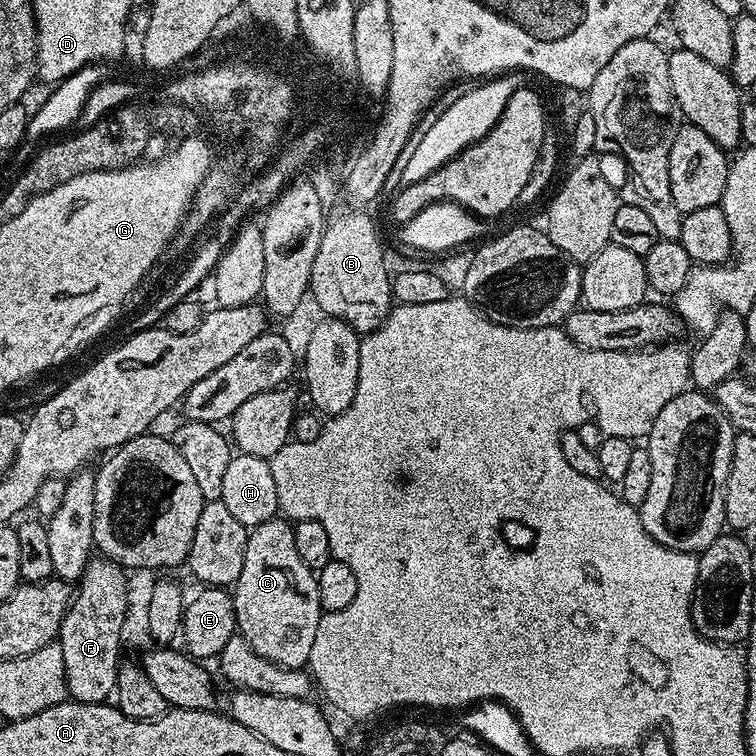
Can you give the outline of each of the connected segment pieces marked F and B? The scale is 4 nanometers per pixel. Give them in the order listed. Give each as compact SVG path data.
M89 559L88 565L80 575L68 613L60 624L58 643L65 662L67 695L79 704L102 704L115 693L116 670L122 660L120 635L124 632L124 615L128 612L128 580L124 576L127 576L125 569L113 560Z
M340 212L336 217L329 219L327 221L324 237L322 242L318 246L318 254L314 258L314 266L312 267L312 283L310 285L310 296L311 299L316 299L316 304L321 308L323 315L325 317L334 319L334 320L345 320L347 324L354 329L356 332L361 334L367 334L369 332L375 332L379 328L381 322L383 322L388 313L392 311L394 307L394 301L392 299L392 282L390 279L390 271L384 265L384 244L380 241L380 232L376 229L376 224L367 216L364 212Z

